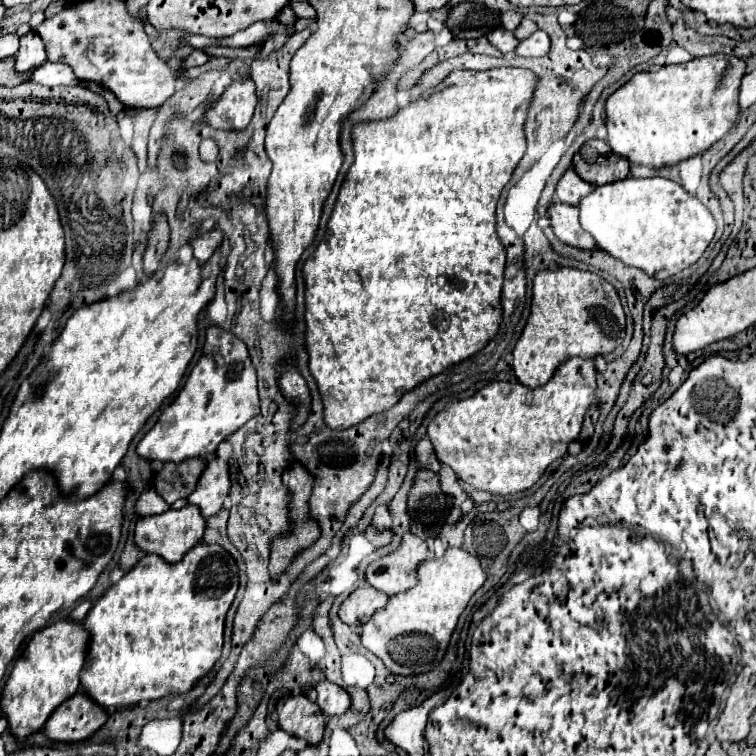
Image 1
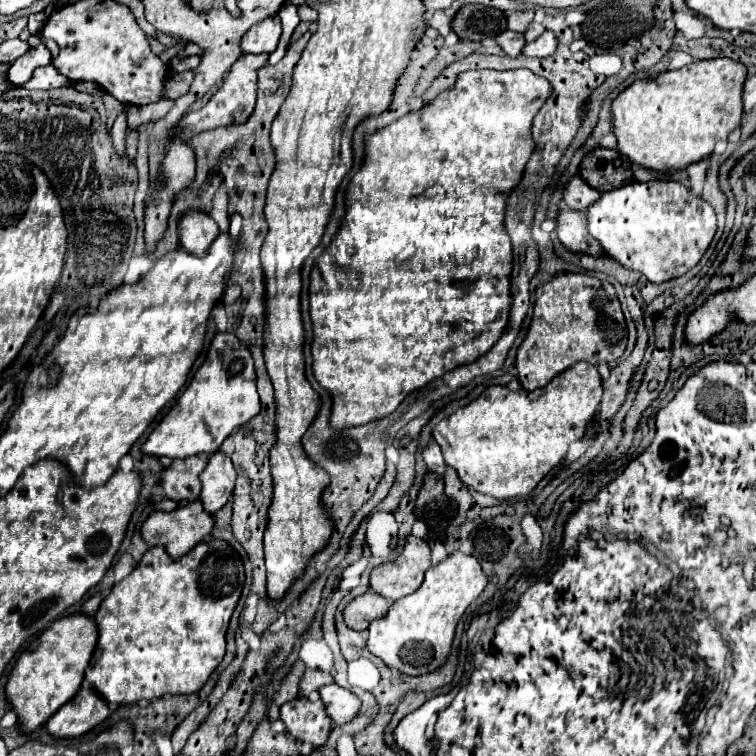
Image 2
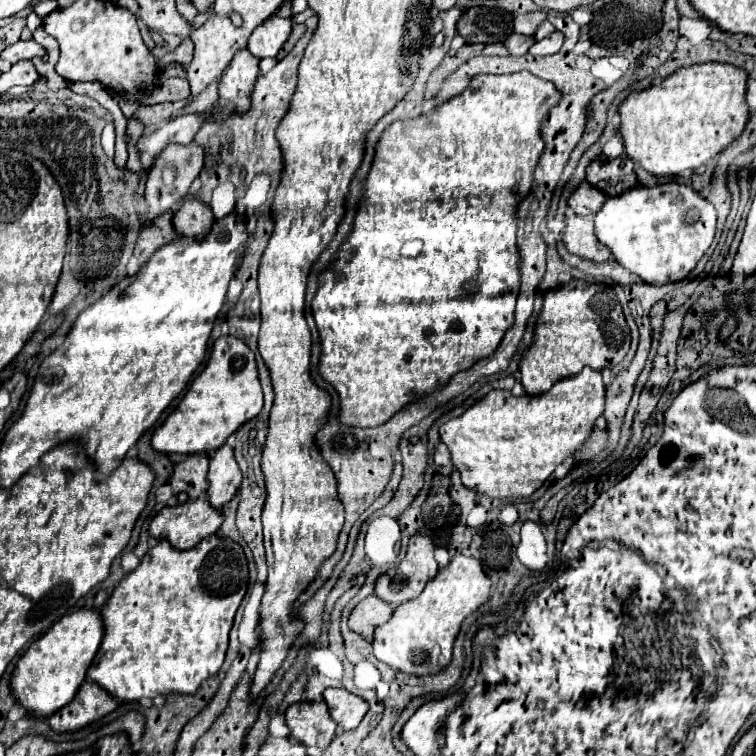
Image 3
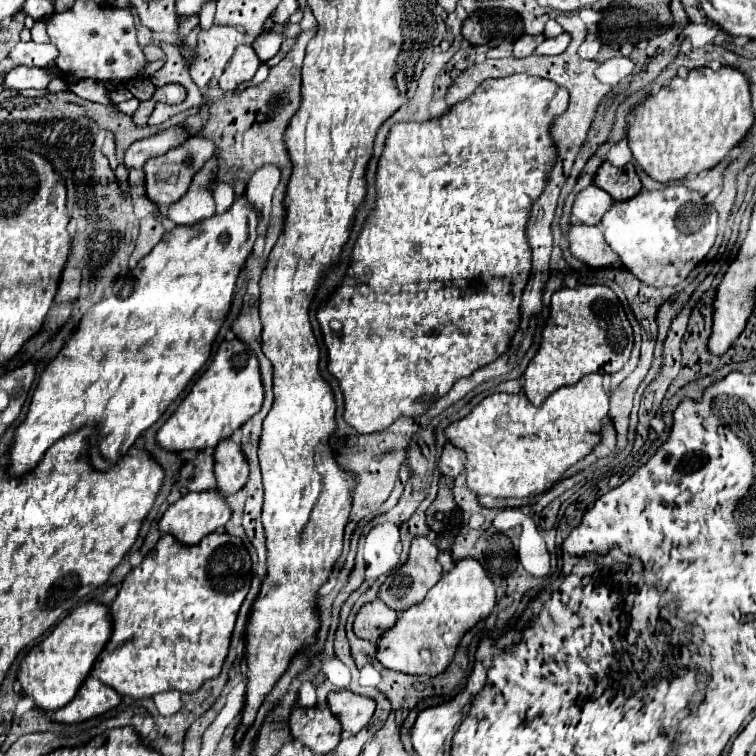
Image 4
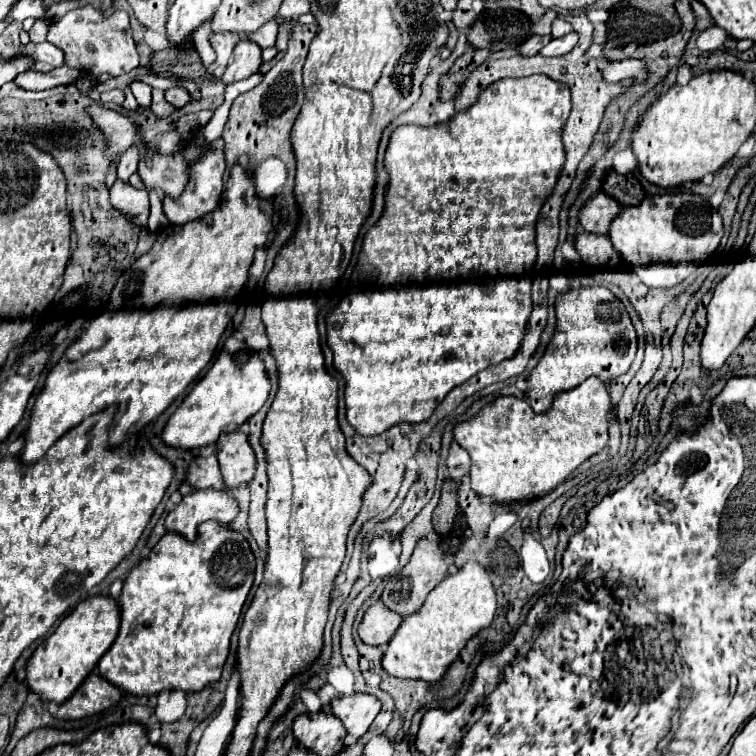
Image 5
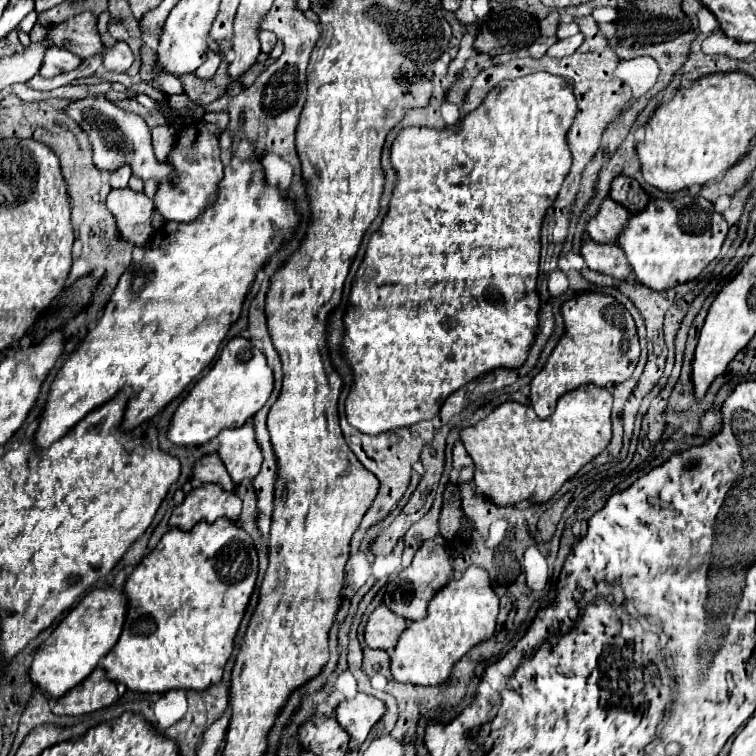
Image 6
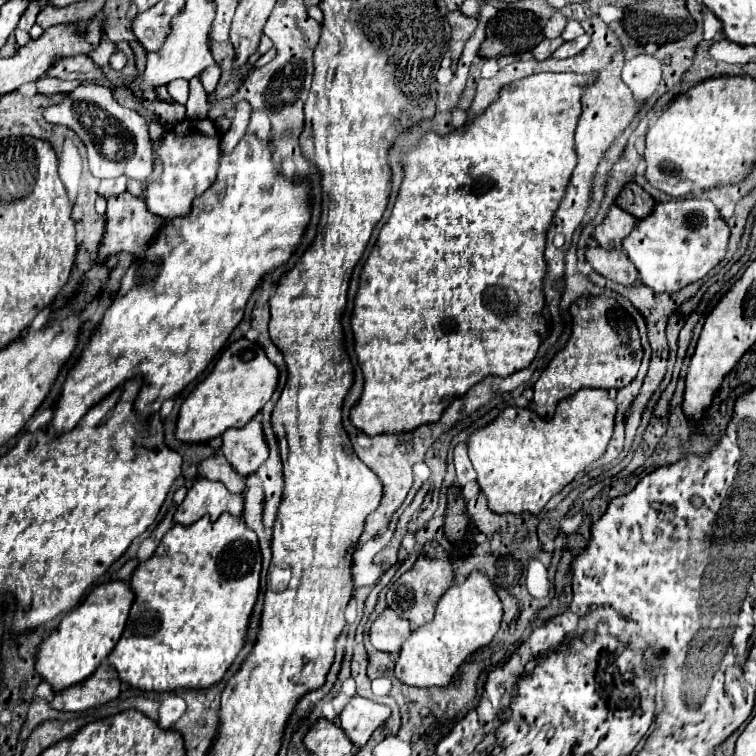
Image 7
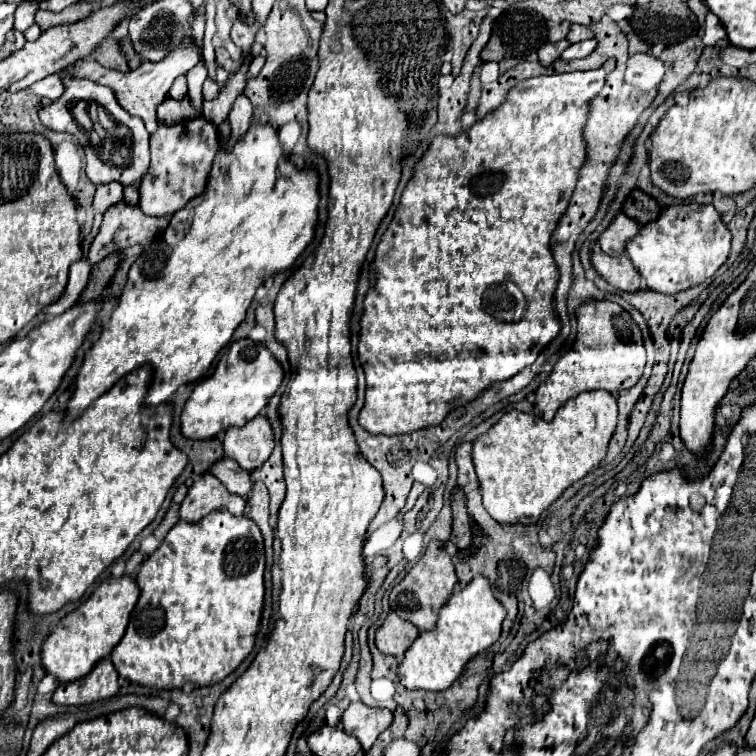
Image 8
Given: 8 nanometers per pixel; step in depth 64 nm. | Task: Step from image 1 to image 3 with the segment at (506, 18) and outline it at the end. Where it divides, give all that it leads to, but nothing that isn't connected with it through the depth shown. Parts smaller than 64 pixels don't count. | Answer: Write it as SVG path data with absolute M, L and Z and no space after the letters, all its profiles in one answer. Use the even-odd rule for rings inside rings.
M536 10L536 12L528 12L528 14L520 14L514 18L514 32L520 32L520 34L528 34L532 36L532 30L538 28L540 22L546 20L546 14L542 10Z

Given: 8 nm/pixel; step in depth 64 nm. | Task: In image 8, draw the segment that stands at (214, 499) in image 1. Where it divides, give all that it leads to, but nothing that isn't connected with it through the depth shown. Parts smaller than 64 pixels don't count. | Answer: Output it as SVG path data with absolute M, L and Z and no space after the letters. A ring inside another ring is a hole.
M264 414L252 418L242 428L228 428L224 436L224 456L238 462L238 466L246 472L260 468L274 448L272 428Z

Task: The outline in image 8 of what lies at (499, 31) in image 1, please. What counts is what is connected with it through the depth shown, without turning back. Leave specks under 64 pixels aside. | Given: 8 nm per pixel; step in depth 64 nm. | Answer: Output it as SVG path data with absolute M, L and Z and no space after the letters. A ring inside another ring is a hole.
M568 40L548 42L548 44L540 46L538 48L538 60L540 60L540 64L552 64L552 60L556 60L564 48L568 48Z

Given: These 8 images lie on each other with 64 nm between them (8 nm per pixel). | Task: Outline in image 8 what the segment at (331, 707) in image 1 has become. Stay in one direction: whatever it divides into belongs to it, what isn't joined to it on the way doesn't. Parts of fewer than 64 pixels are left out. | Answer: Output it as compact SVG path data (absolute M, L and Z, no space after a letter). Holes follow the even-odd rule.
M352 702L342 714L344 732L354 736L364 750L368 750L380 732L392 724L392 710L366 706L364 702Z

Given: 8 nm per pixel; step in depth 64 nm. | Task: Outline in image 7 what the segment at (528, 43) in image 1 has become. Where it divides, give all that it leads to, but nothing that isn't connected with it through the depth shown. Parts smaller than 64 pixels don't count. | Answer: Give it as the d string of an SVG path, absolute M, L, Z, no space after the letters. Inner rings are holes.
M582 34L582 36L578 36L576 40L570 40L570 42L564 42L552 56L554 58L568 58L568 56L576 56L576 54L580 54L584 48L586 48L586 44L588 44L588 40L590 40L590 36L588 34Z

